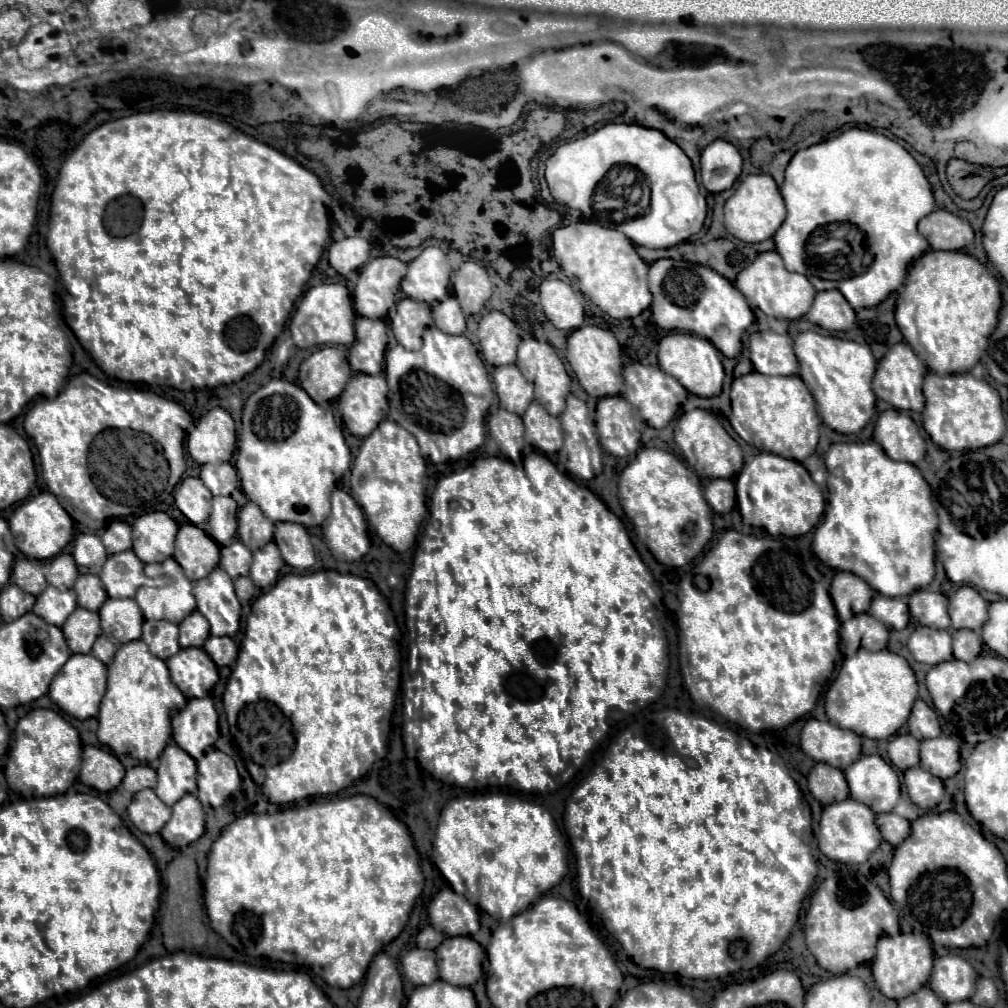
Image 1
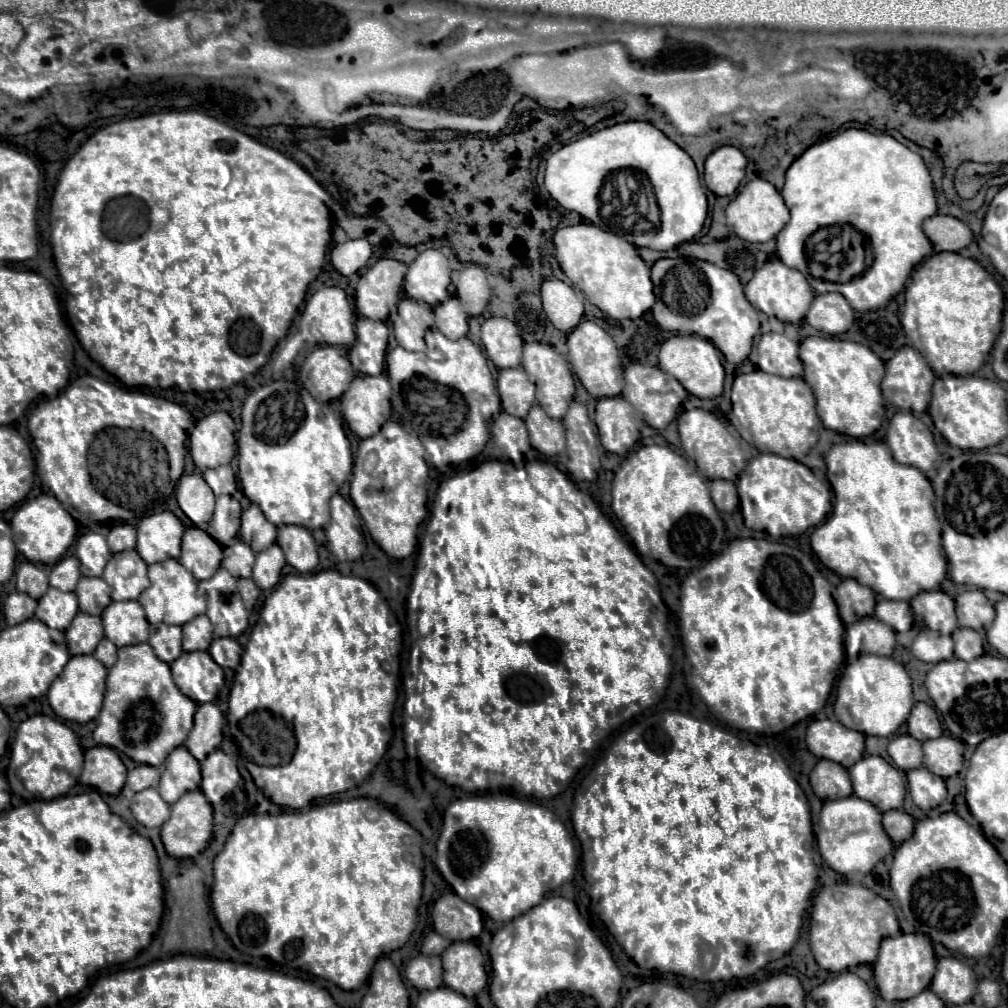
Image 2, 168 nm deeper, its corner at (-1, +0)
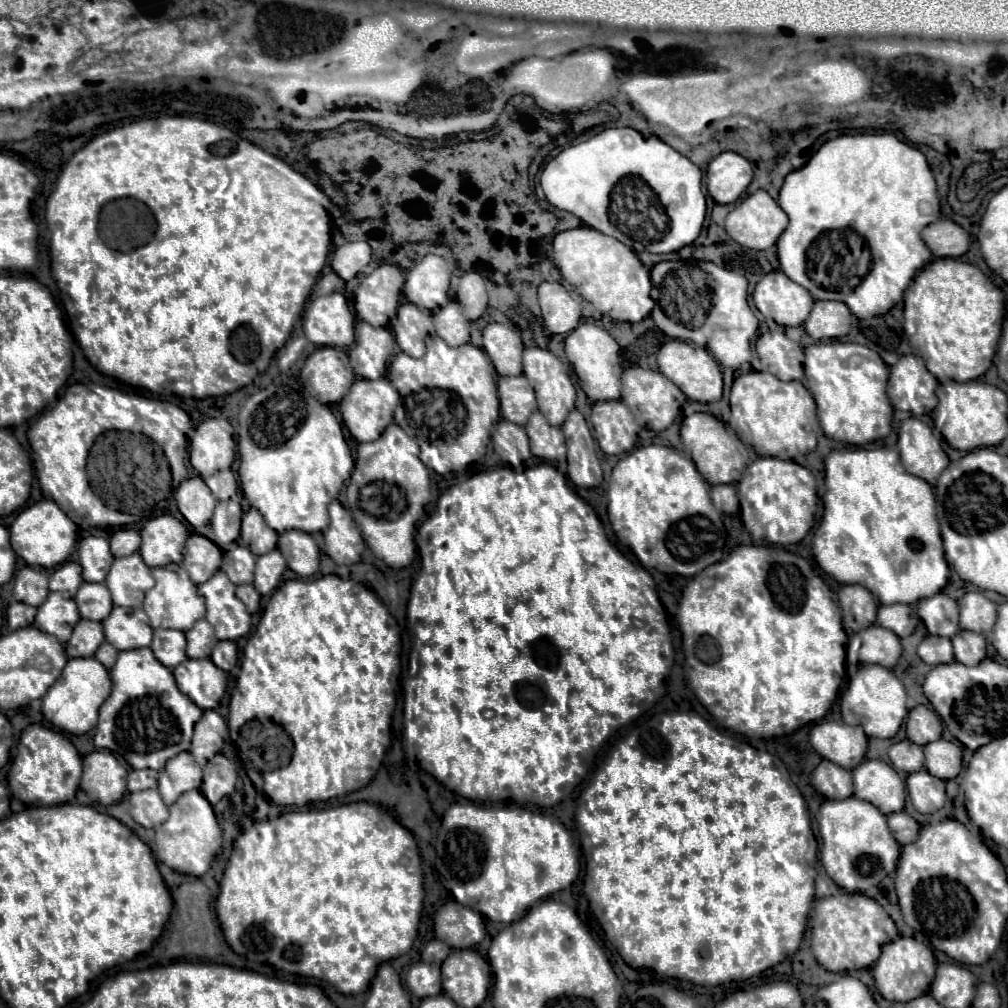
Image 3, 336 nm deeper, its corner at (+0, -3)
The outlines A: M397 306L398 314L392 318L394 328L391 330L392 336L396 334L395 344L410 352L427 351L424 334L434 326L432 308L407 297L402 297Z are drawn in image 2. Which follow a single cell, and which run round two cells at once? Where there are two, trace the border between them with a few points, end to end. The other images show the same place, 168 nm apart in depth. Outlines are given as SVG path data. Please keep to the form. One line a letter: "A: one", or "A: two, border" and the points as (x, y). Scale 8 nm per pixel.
A: one

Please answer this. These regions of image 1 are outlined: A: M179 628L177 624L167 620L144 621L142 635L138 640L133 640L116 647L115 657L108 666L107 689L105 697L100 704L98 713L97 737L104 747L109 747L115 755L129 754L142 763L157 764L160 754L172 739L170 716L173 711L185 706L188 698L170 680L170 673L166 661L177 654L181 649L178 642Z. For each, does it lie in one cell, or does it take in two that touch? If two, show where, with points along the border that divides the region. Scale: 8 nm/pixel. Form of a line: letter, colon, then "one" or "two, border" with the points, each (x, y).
A: two, border (140, 638), (155, 655), (165, 661)

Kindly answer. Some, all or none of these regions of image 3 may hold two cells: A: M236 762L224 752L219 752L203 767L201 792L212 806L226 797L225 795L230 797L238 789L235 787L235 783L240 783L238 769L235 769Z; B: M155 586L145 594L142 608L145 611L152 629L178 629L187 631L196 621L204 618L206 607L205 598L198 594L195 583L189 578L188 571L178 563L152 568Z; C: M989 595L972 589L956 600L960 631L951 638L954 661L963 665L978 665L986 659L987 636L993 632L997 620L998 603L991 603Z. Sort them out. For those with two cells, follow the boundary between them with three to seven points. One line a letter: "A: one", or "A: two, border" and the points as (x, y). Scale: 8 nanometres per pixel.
A: one
B: one
C: two, border (960, 630), (973, 630), (986, 637)

